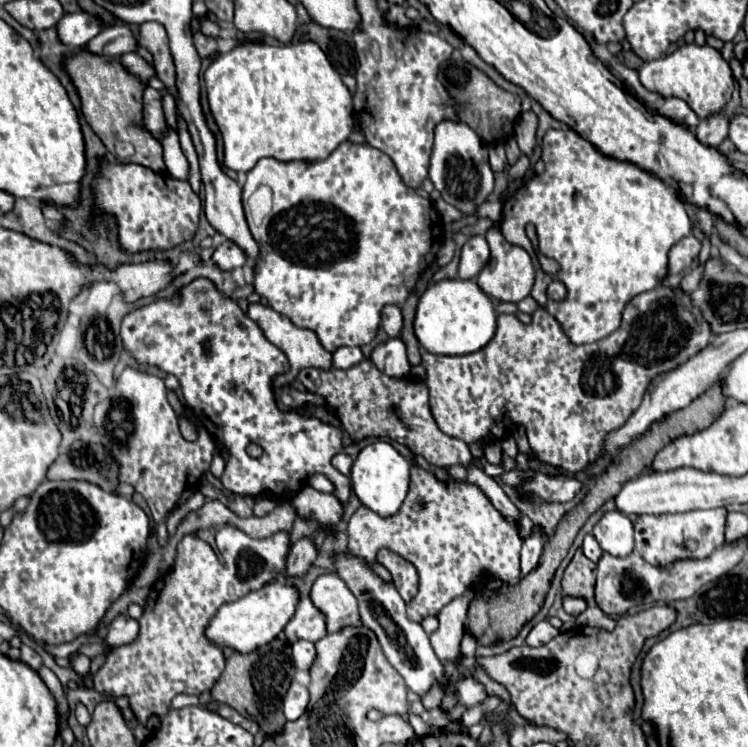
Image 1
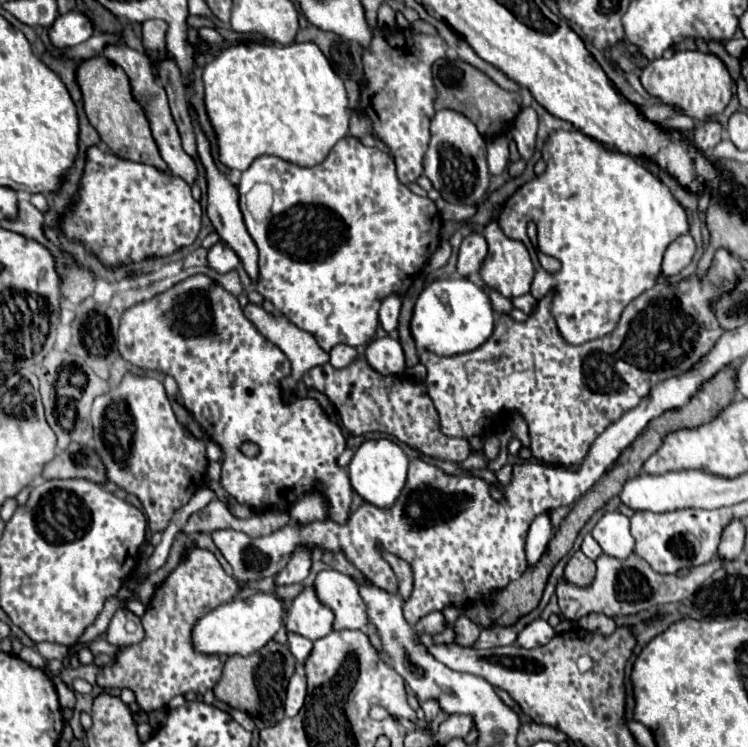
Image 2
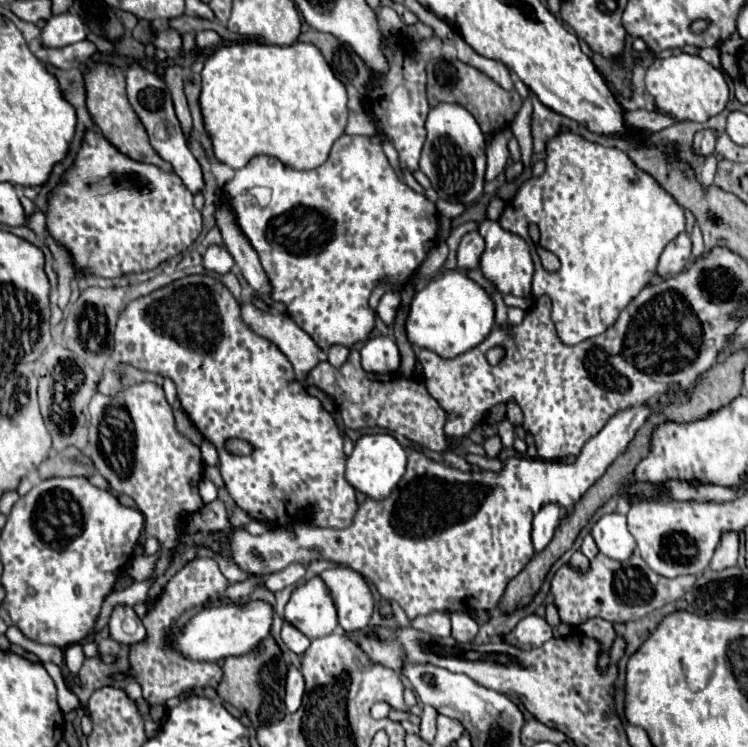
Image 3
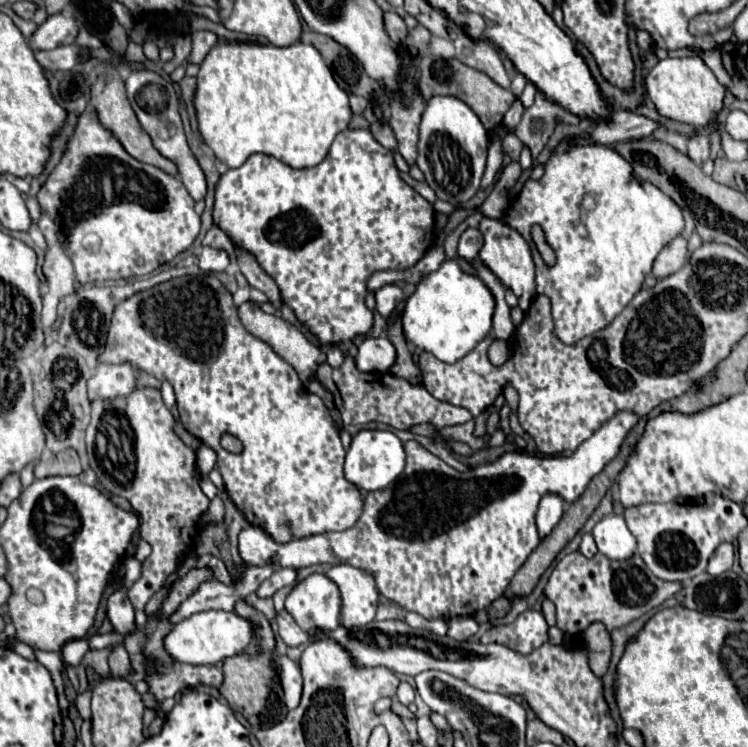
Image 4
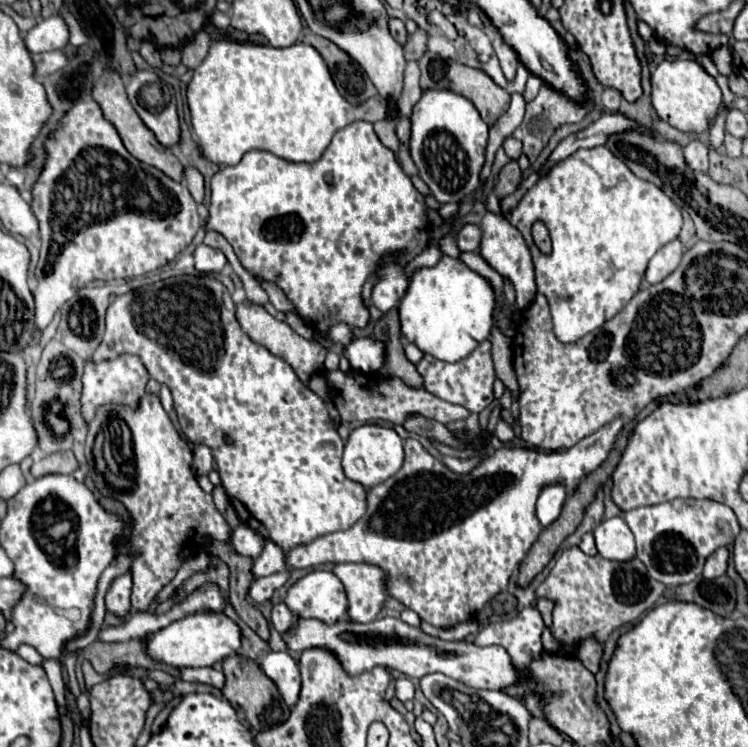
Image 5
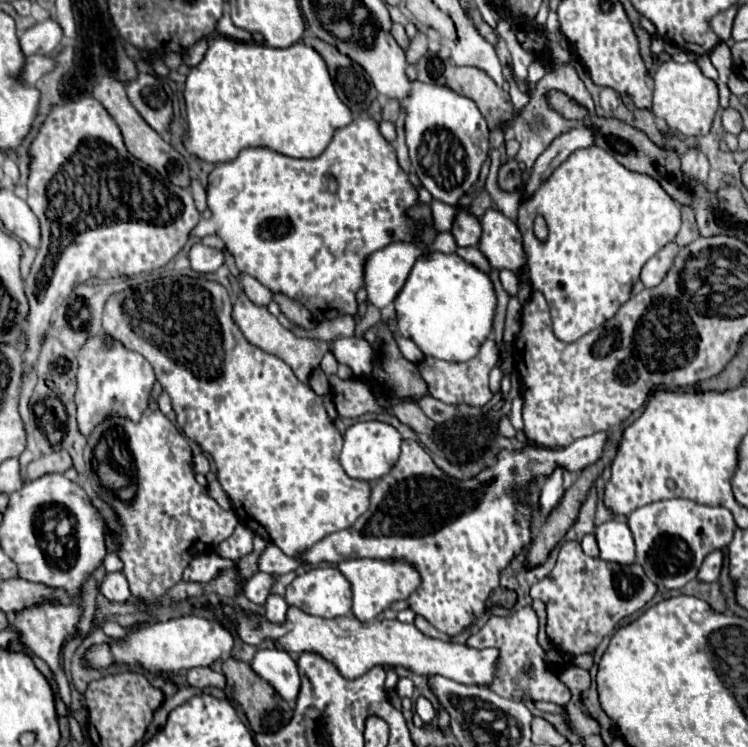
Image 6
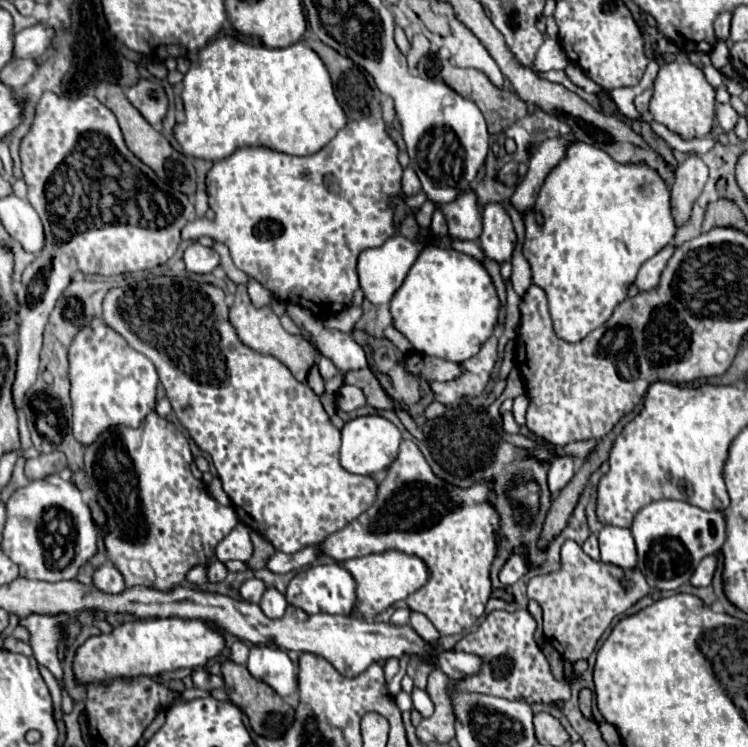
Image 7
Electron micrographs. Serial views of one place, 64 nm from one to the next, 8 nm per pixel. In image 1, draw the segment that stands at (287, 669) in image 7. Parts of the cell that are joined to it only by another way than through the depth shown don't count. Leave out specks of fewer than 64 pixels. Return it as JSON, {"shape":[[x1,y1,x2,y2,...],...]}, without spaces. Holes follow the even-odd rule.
{"shape":[[292,682,292,686,288,688,288,694,286,694,286,700,284,700,284,716,286,716,286,720,290,720,290,722,298,720,306,712,308,700,310,700,308,688,298,684,298,682]]}

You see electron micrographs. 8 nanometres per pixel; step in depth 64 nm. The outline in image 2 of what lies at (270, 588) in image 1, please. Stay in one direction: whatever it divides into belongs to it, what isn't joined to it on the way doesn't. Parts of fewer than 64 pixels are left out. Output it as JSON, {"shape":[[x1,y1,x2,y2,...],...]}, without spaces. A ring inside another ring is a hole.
{"shape":[[256,592,244,600,234,600,228,604,220,604,204,618,198,620,194,628,194,648,202,654,238,654,248,656,258,652,264,644,268,644,274,634,282,628,286,616,286,600,276,596,274,592]]}

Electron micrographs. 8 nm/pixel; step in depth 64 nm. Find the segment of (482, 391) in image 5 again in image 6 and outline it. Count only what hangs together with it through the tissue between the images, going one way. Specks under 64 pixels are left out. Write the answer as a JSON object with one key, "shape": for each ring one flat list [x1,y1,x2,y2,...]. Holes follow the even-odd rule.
{"shape":[[486,340,478,354,466,362,446,362,446,360,438,360,438,358,432,358,432,356,426,356,418,370,420,370,420,376,424,378,424,382,428,384,428,392,446,402,446,404,468,404,468,406,474,406,474,408,480,408,484,406,486,402,490,402,492,398,492,392,490,392,490,386,488,386,488,376,490,376,490,370,494,368,497,358,497,347,494,340]]}

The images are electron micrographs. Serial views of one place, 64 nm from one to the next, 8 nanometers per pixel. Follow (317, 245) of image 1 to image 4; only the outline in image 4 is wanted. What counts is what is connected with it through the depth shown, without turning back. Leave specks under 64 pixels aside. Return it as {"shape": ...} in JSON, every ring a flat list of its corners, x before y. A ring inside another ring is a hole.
{"shape":[[344,130,344,132,340,132,334,138,332,148,330,148,328,156,324,158,324,162,320,162,314,168,294,170,294,168,286,166,284,162,276,160,274,156,268,156,268,154,252,154,240,168,228,170,218,180,218,184,216,184,216,202,214,202,214,224,220,226,238,248,248,250,250,254,256,256,256,260,262,266,262,270,270,278,274,278,274,282,278,284,282,302,288,304,294,310,298,322,302,326,306,326,306,330,310,334,314,334,316,340,322,346,348,342,348,340,354,340,356,336,366,334,372,328,372,324,374,324,372,312,364,304,366,294,368,294,368,286,366,286,368,284,368,278,374,272,378,272,378,270,406,270,406,268,412,268,426,254,426,250,434,242,434,208,432,208,432,204,428,200,424,200,412,186,408,186,398,176,398,170,394,166,392,154,372,138,370,130]]}

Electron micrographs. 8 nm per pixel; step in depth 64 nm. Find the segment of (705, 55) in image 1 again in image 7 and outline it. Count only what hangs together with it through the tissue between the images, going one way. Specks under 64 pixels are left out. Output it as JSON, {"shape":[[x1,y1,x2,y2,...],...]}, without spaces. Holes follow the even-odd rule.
{"shape":[[668,62,660,66,654,80,654,96,650,112,656,122,662,122,682,138,704,138,710,134,716,116,716,90,704,78,702,70,692,62]]}

